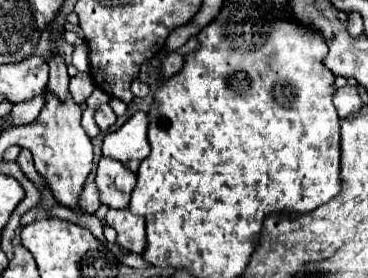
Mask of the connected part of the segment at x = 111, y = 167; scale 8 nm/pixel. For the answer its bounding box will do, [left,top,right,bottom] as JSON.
[95,157,137,209]

